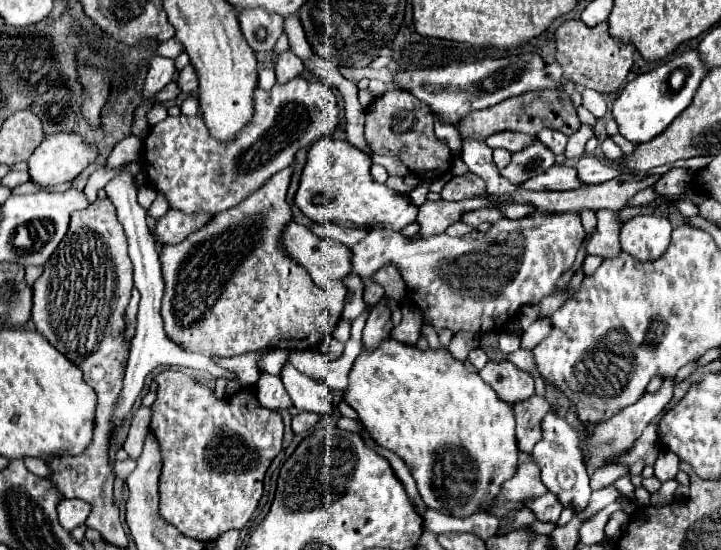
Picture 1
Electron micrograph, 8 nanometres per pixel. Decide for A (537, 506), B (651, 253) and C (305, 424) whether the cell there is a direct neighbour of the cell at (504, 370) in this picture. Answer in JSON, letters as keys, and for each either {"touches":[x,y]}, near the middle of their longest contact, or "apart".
{"A":"apart","B":"apart","C":"apart"}

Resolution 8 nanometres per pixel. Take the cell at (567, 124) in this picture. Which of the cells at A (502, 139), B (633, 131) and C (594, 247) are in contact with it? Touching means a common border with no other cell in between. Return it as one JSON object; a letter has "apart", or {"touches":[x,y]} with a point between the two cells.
{"A":{"touches":[512,130]},"B":"apart","C":"apart"}

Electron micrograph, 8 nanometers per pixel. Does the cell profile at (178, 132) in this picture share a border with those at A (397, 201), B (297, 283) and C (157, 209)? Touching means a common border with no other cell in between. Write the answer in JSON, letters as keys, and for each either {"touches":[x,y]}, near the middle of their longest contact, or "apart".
{"A":{"touches":[318,139]},"B":{"touches":[253,192]},"C":{"touches":[166,199]}}

